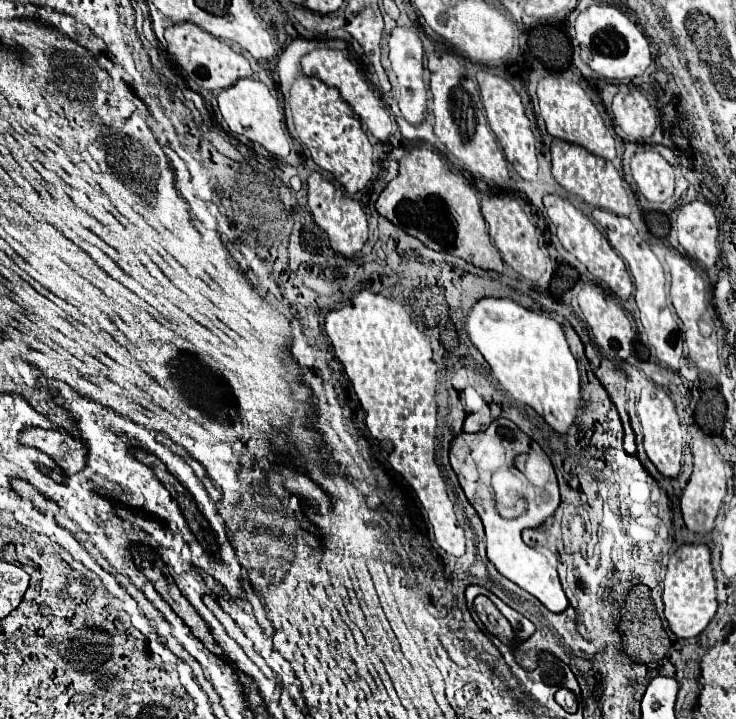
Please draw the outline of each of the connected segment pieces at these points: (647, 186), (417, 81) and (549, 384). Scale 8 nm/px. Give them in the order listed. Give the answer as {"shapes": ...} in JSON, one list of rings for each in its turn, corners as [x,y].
{"shapes":[[[[639,151],[631,159],[633,179],[647,201],[663,203],[675,191],[673,167],[655,151]]],[[[395,27],[389,37],[389,61],[399,79],[399,109],[403,117],[417,125],[425,119],[423,45],[413,29]]],[[[485,297],[469,311],[465,329],[513,401],[533,407],[557,433],[565,433],[573,425],[581,409],[579,371],[563,329],[555,319],[529,311],[513,299]]]]}

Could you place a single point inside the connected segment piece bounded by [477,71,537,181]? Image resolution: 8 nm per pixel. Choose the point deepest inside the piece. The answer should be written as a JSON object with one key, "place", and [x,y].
{"place":[505,113]}

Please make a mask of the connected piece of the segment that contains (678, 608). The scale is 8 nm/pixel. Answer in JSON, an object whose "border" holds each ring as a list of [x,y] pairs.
{"border":[[[681,545],[667,563],[665,589],[663,589],[665,619],[669,629],[681,637],[697,637],[717,613],[717,595],[715,595],[715,577],[711,567],[711,551],[707,545]]]}

